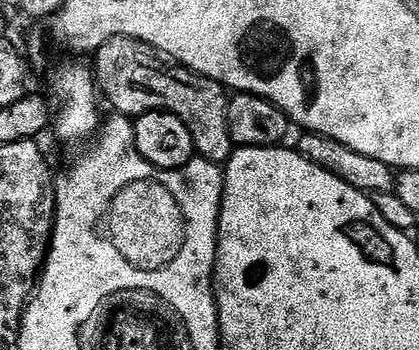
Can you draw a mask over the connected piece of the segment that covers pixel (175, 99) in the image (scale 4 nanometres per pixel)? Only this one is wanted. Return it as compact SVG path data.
M112 38L107 40L95 51L95 81L100 93L114 107L116 113L126 116L136 116L147 112L167 112L179 116L183 124L193 137L193 149L200 157L206 158L209 162L224 164L233 155L234 144L227 128L227 97L226 87L221 86L215 80L205 78L202 74L196 74L194 70L187 70L183 66L178 66L172 61L166 60L158 54L152 46L145 42L140 42L134 38Z

